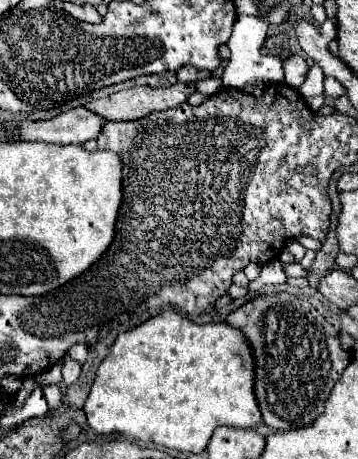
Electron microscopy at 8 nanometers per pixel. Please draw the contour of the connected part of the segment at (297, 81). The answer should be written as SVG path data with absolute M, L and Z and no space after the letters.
M292 55L289 57L289 61L285 61L283 69L285 69L285 81L287 81L291 87L297 89L297 87L305 81L307 71L309 71L309 65L307 65L305 57Z

